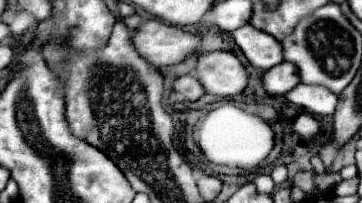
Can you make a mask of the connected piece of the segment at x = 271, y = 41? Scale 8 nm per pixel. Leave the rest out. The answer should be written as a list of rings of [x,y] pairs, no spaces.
[[[251,24],[237,28],[231,34],[233,34],[235,44],[243,50],[245,58],[253,66],[257,66],[261,70],[269,70],[283,62],[283,46],[271,34],[265,34],[257,28],[253,28]]]

